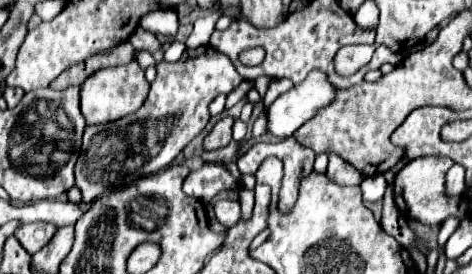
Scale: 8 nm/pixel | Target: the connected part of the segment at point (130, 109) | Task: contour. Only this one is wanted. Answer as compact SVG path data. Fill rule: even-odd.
M133 59L127 65L99 69L93 75L89 75L81 85L81 113L87 121L87 125L111 123L125 115L135 113L147 99L147 93L149 93L149 83L145 79L145 71L137 63L137 59Z

